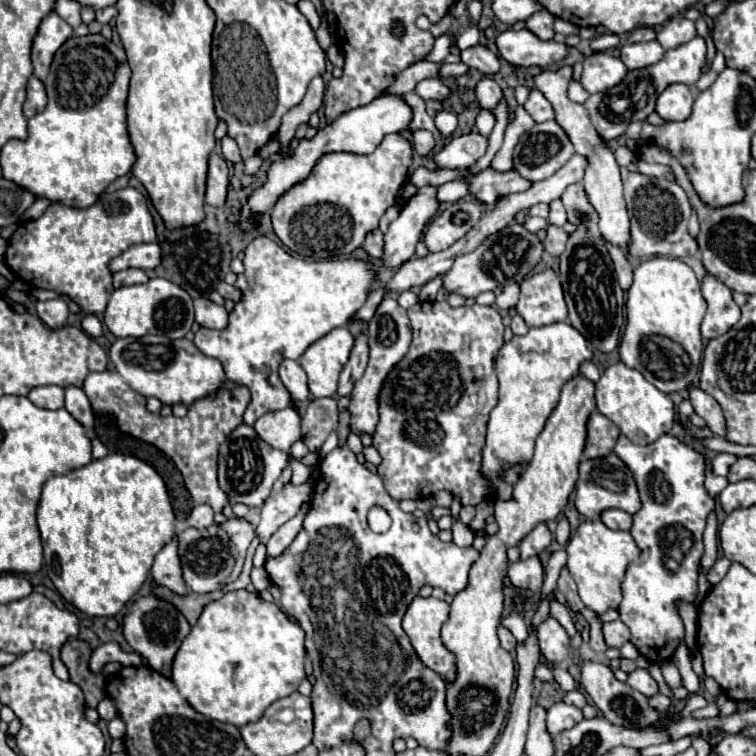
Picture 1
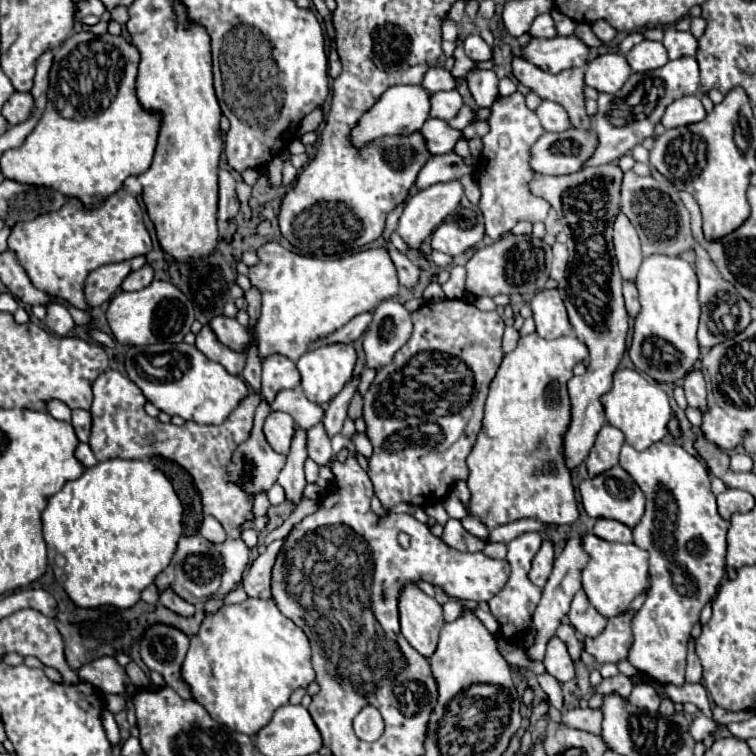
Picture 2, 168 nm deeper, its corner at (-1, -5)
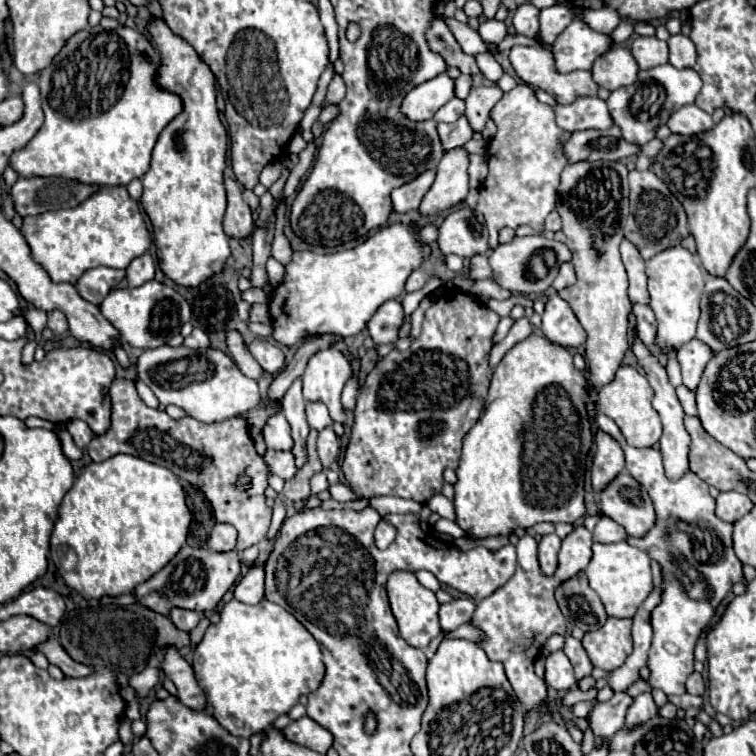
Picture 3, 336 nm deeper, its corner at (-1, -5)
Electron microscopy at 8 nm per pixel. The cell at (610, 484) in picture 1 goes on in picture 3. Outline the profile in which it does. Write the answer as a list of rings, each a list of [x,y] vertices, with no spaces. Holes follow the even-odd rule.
[[[621,471],[599,493],[597,507],[603,515],[625,527],[631,537],[643,537],[653,527],[653,503],[647,491],[627,471]]]

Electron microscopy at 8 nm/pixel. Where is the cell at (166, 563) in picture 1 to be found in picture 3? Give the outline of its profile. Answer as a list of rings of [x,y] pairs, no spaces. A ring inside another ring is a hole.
[[[173,607],[173,609],[169,611],[169,619],[171,619],[177,627],[181,627],[183,631],[191,631],[191,629],[199,623],[201,613],[197,613],[197,611],[189,611],[189,609]]]

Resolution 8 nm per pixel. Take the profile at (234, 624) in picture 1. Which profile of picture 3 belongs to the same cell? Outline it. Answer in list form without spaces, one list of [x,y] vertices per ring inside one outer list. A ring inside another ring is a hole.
[[[231,599],[221,609],[219,625],[209,625],[201,643],[195,647],[193,671],[199,687],[207,695],[209,713],[231,735],[249,739],[253,733],[265,731],[279,715],[289,713],[289,709],[299,701],[301,695],[309,695],[311,691],[315,691],[325,675],[325,665],[321,661],[319,643],[283,607],[269,603],[267,599],[257,605],[247,605]]]

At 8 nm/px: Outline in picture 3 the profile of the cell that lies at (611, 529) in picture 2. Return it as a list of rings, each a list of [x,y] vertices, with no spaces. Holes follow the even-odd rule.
[[[601,517],[595,525],[595,531],[593,531],[593,541],[599,541],[599,543],[619,543],[619,541],[625,541],[627,539],[627,531],[617,525],[613,519],[609,517]]]

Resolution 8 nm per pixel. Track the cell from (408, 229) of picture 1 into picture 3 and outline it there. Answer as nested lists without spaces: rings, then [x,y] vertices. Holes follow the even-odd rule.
[[[463,147],[443,155],[441,163],[437,165],[435,183],[419,205],[421,215],[439,215],[465,199],[469,191],[467,163],[467,151]]]

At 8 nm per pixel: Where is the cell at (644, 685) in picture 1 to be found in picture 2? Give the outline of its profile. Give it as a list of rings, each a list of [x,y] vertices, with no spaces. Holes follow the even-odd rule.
[[[649,683],[635,685],[633,691],[631,691],[631,695],[627,697],[627,701],[633,703],[635,707],[641,707],[641,709],[647,709],[647,711],[657,711],[659,703],[661,703],[661,699],[657,697],[655,689]]]

